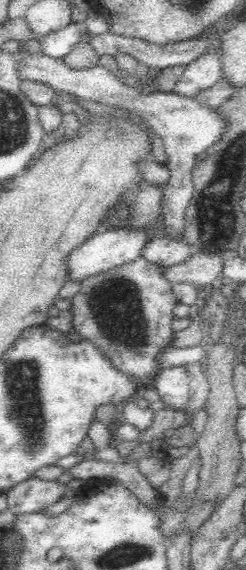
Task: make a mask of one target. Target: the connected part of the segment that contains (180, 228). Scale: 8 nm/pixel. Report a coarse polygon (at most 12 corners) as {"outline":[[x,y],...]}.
{"outline":[[16,52],[18,78],[139,115],[170,178],[161,234],[184,241],[192,168],[226,131],[195,99],[123,84],[102,64],[70,69]]}

